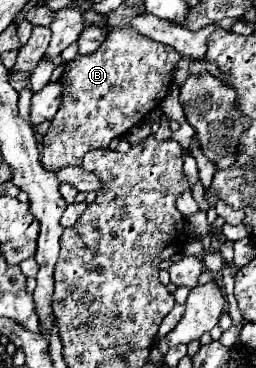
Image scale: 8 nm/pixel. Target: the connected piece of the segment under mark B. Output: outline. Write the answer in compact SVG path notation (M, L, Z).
M114 28L108 32L104 44L100 44L96 52L86 56L78 54L72 60L72 88L64 84L64 92L62 92L62 96L68 96L68 92L72 92L72 104L66 104L64 108L58 110L58 118L52 120L50 130L42 138L42 158L40 158L42 166L54 172L64 166L80 166L88 150L108 148L112 138L124 136L134 124L144 122L148 114L156 106L160 106L160 102L168 94L172 82L172 70L178 60L180 54L172 46L142 36L132 28Z

